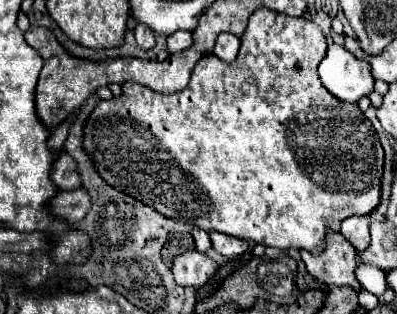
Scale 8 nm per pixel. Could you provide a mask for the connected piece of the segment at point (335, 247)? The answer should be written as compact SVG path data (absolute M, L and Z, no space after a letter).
M327 229L325 235L325 249L319 255L309 251L301 251L301 259L305 261L307 271L317 277L325 285L351 285L357 291L361 289L355 269L357 269L357 255L353 245L337 231Z

